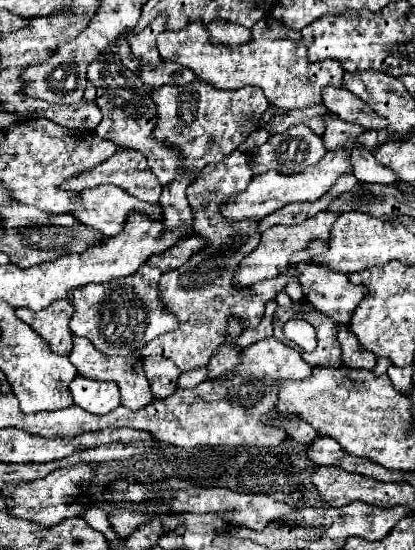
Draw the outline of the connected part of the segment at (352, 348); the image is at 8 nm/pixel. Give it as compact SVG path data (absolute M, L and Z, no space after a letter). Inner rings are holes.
M342 325L342 327L338 327L338 341L340 341L340 345L342 345L342 361L344 361L344 365L346 367L354 367L354 369L368 369L368 371L372 371L374 369L374 363L376 363L376 355L374 353L370 353L370 351L366 351L364 347L360 347L360 343L358 343L358 339L356 339L356 335L346 327L346 325Z

